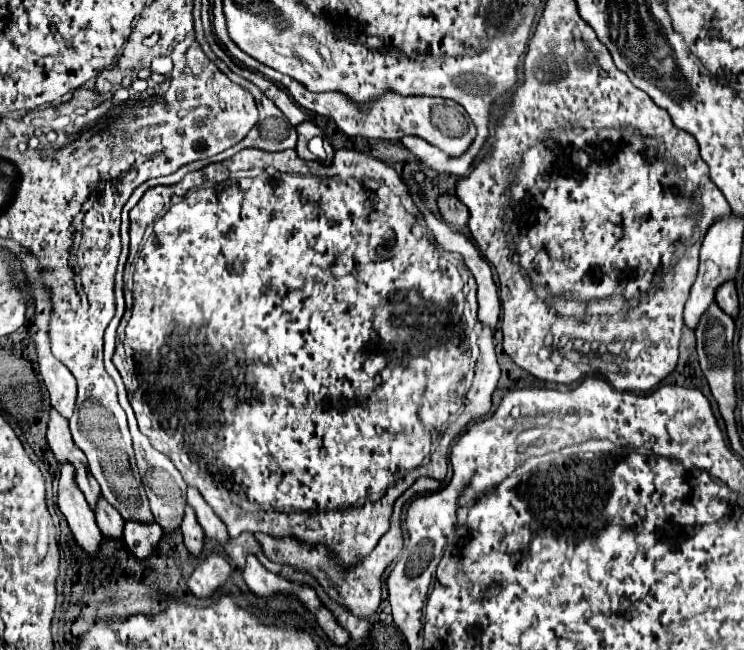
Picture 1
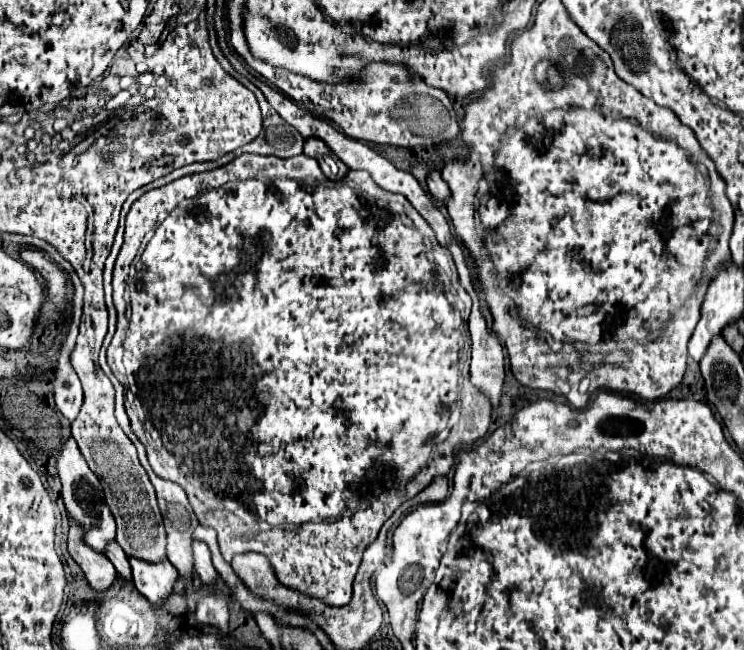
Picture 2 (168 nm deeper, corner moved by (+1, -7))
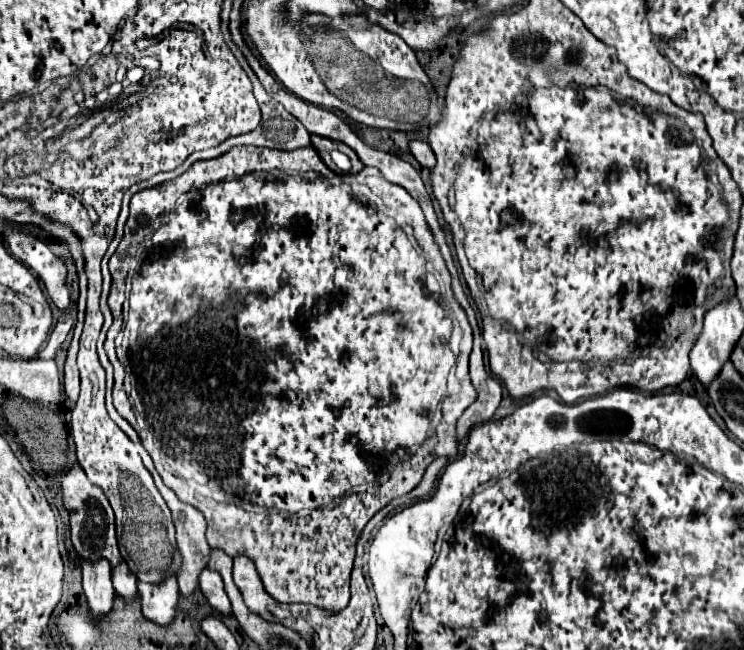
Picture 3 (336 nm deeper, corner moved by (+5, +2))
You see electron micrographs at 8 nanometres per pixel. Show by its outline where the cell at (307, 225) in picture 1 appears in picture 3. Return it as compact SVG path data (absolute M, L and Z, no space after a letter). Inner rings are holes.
M235 146L231 148L227 154L213 158L213 160L201 160L195 162L186 172L181 176L165 182L161 186L143 190L139 194L134 194L130 201L130 212L124 228L124 235L118 245L116 252L109 260L109 270L112 276L112 285L108 296L108 305L113 315L113 324L107 332L106 340L104 342L104 349L107 353L109 361L114 369L114 386L113 386L113 404L117 412L135 428L135 432L139 434L145 450L149 450L149 456L153 458L155 470L159 472L159 476L163 478L165 486L169 486L177 498L181 502L187 502L195 508L201 510L201 514L207 520L207 542L211 548L223 550L229 556L247 556L249 560L253 560L259 578L267 590L267 594L277 600L277 602L285 602L285 604L311 604L317 606L329 614L341 612L347 604L349 604L349 576L351 576L351 568L353 568L353 558L355 558L355 542L363 530L363 526L381 510L385 508L391 500L411 492L425 468L427 468L427 450L455 450L457 456L457 438L455 438L455 422L457 418L463 414L463 410L467 406L471 406L477 398L475 388L469 380L469 352L472 350L473 336L471 326L465 316L465 311L454 298L454 293L451 287L451 275L446 267L446 264L441 256L433 236L429 232L429 226L423 218L421 208L417 206L417 202L409 196L409 192L397 184L391 184L383 178L383 174L377 168L365 166L359 174L333 174L325 165L318 152L315 152L313 146L307 148L297 148L291 152L285 150L275 150L275 148L255 148L255 146ZM293 158L293 160L291 160ZM377 198L377 200L375 200ZM191 202L191 203L190 203ZM175 208L175 210L173 210ZM375 208L381 210L377 210ZM173 210L173 212L171 212ZM169 212L169 214L167 214ZM385 214L391 214L385 216ZM335 216L335 218L333 218ZM395 218L395 220L393 220ZM397 226L403 228L399 228ZM144 227L151 228L151 232L145 235ZM147 247L147 258L141 259L142 253ZM421 248L421 250L419 250ZM141 265L141 268L138 267ZM137 273L137 276L134 276ZM133 278L133 279L132 279ZM431 294L431 295L427 295ZM437 297L437 298L436 298ZM124 317L124 318L123 318ZM333 318L335 318L335 326L333 326ZM461 322L461 324L459 324ZM447 396L447 398L445 398ZM445 398L445 400L443 400ZM287 416L287 426L283 426L281 430L281 418ZM423 444L423 446L421 446ZM403 456L403 458L401 458ZM401 458L401 460L399 460ZM399 464L399 466L397 466Z

